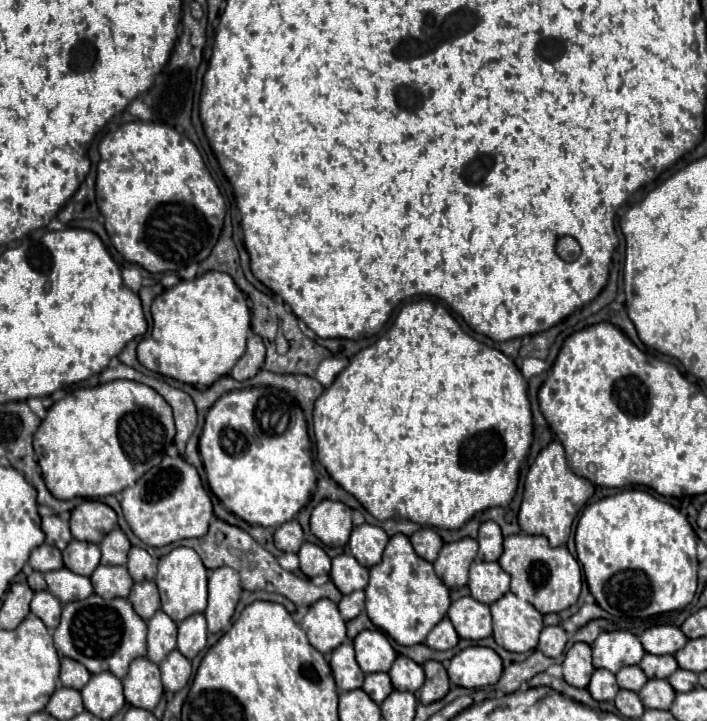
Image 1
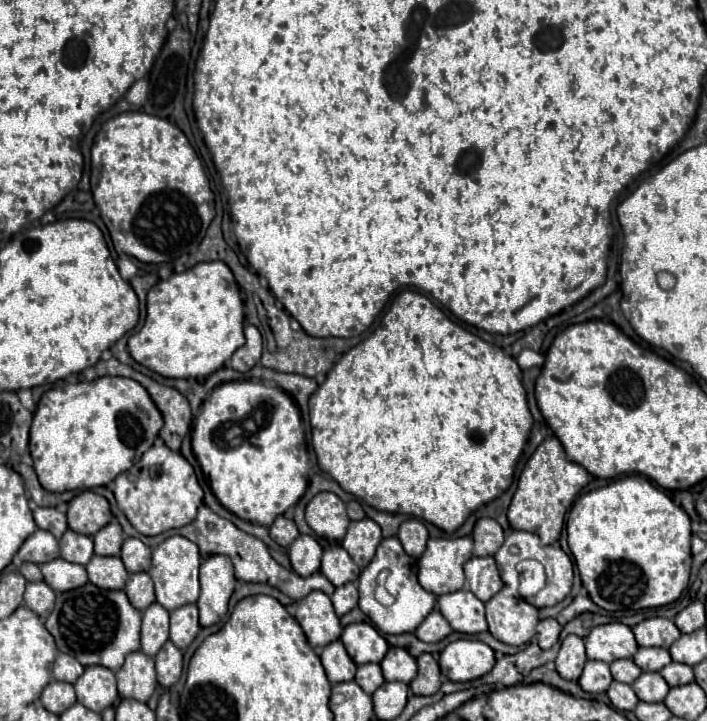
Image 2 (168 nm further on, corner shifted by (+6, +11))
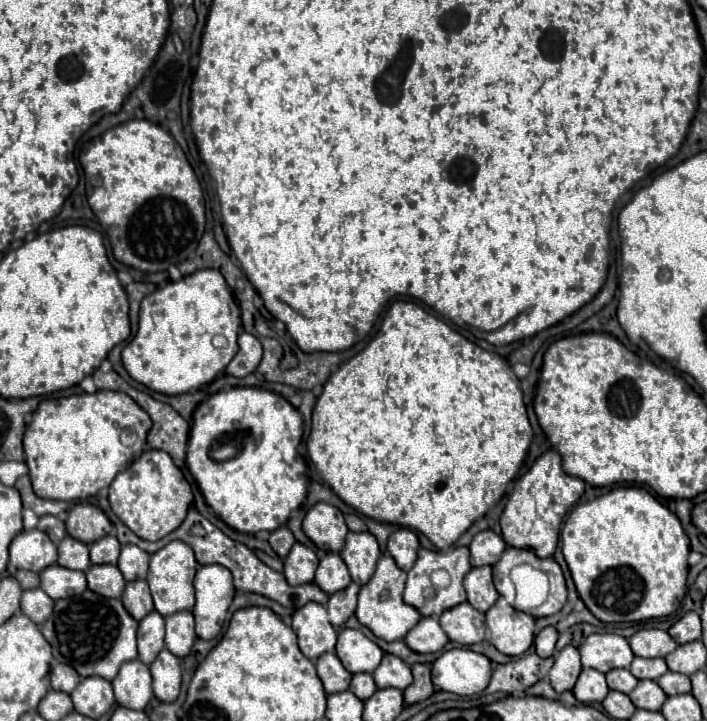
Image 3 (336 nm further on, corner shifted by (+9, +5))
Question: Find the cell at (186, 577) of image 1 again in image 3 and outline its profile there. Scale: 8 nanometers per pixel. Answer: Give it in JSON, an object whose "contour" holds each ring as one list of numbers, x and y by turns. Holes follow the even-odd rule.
{"contour":[[171,541,161,551,151,555,147,583,149,583,151,595,153,595,157,613,167,617,167,615,173,615,177,611,193,609,193,605,195,605,195,591,193,591,195,571,197,571,195,555,193,555,191,547,187,547,183,541]]}

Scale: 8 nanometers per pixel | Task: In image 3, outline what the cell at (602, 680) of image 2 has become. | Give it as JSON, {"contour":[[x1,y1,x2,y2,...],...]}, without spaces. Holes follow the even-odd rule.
{"contour":[[583,669,573,687,573,695,581,703,595,703,595,701,601,703,607,697,607,693,609,689,605,683,605,675,595,669]]}

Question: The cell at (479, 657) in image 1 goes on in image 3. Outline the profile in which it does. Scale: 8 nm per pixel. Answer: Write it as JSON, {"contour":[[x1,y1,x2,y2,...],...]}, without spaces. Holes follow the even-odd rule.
{"contour":[[465,647,445,651,431,667,434,690,475,695,481,693,491,679,491,661]]}

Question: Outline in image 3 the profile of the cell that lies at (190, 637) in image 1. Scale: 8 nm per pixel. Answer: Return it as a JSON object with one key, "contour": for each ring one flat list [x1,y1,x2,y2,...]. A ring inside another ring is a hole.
{"contour":[[179,611,169,617,165,617,167,633,165,633,165,647,179,657,185,657,197,635,195,635,195,623,193,623,193,613,191,611]]}

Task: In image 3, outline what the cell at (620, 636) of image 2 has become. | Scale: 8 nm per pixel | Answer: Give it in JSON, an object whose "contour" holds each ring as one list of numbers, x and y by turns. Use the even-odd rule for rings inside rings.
{"contour":[[615,633,589,635,579,651,583,667,591,667,601,673,607,673,615,667,629,667,635,657,627,639]]}

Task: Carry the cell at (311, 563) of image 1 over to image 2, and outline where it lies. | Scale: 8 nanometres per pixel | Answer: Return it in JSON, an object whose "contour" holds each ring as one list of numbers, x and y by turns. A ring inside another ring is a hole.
{"contour":[[300,535,292,545,290,545,290,563,292,569,302,575,308,577,310,573,316,573,320,569,320,559,322,559,322,547,318,545,318,541,310,535]]}

